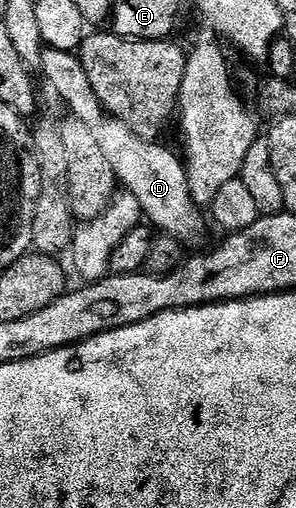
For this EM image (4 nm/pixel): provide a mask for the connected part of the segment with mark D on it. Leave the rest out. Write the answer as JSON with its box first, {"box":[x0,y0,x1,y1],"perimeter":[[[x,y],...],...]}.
{"box":[41,47,202,243],"perimeter":[[[46,47],[42,51],[41,76],[46,76],[54,93],[70,108],[75,117],[81,117],[88,123],[96,143],[118,176],[119,186],[125,192],[136,195],[136,203],[140,203],[142,216],[155,230],[167,237],[177,237],[183,243],[189,243],[202,229],[202,217],[199,206],[194,204],[186,182],[186,166],[177,152],[165,149],[158,141],[145,141],[132,131],[128,131],[123,121],[117,121],[105,112],[102,104],[96,99],[92,85],[88,83],[88,75],[82,66],[81,56],[68,51],[56,51]]]}

